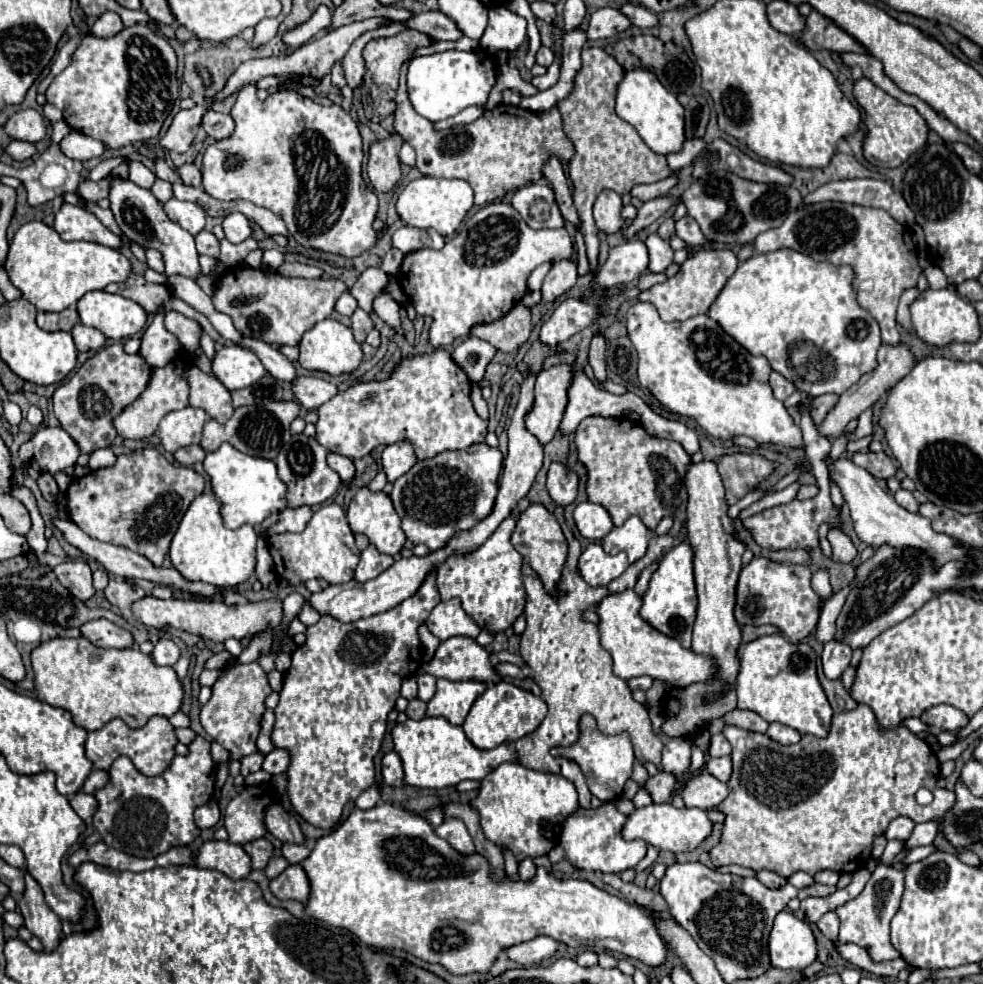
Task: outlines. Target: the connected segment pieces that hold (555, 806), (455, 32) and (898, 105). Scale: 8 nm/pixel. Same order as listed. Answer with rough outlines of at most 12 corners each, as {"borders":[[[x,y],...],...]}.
{"borders":[[[500,764],[470,806],[516,862],[558,846],[576,786]],[[442,12],[414,14],[402,24],[434,40],[460,40],[462,30]],[[870,78],[854,84],[866,110],[864,156],[898,168],[926,146],[928,124]]]}

